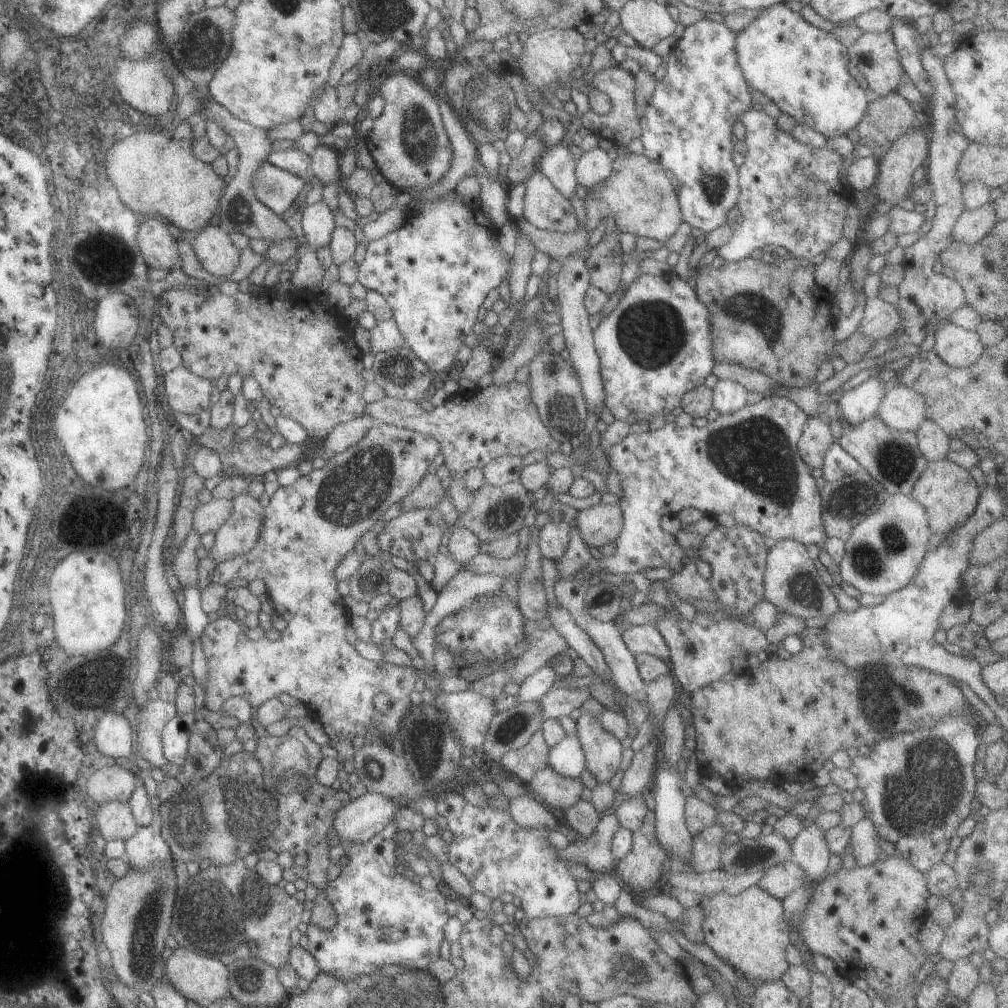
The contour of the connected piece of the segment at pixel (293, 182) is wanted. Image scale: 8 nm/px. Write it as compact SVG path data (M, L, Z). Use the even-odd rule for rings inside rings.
M266 160L252 172L254 197L276 215L287 213L307 178L281 170Z

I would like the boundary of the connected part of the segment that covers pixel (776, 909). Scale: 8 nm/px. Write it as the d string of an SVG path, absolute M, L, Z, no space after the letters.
M751 885L736 895L728 895L725 891L710 894L707 900L701 901L703 918L701 921L702 942L705 942L714 954L727 964L739 970L749 980L757 983L779 979L789 964L785 961L785 948L789 943L789 928L782 913L782 902L757 885Z

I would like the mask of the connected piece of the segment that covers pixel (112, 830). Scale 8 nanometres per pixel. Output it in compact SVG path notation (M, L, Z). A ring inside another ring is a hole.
M107 801L95 808L97 832L103 840L124 841L137 832L138 824L133 820L129 805L126 802Z

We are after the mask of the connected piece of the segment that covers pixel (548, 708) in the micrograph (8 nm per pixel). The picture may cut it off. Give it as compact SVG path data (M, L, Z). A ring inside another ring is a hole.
M549 687L549 690L538 700L538 711L542 720L567 717L571 710L579 708L588 698L593 696L589 688L559 689Z

